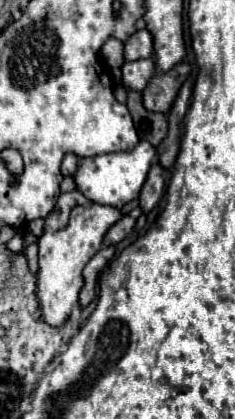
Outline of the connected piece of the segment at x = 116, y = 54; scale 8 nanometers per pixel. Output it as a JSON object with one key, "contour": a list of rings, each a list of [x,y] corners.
{"contour":[[[108,38],[104,42],[104,46],[100,48],[100,54],[102,58],[112,66],[112,68],[120,68],[124,64],[122,60],[122,42],[116,40],[116,38]]]}

